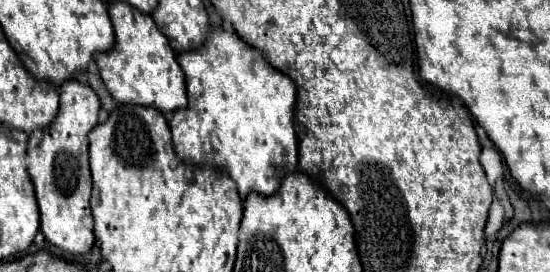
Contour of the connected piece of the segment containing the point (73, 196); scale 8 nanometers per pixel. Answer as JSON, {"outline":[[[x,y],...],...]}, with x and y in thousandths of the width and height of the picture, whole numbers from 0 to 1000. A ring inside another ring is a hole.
{"outline":[[[136,287],[118,294],[107,316],[111,375],[100,441],[85,471],[71,471],[53,500],[49,537],[49,625],[64,676],[67,750],[75,772],[75,846],[82,875],[125,926],[147,941],[173,897],[169,787],[162,765],[165,721],[165,632],[162,632],[162,485],[176,456],[184,375],[162,309]]]}

